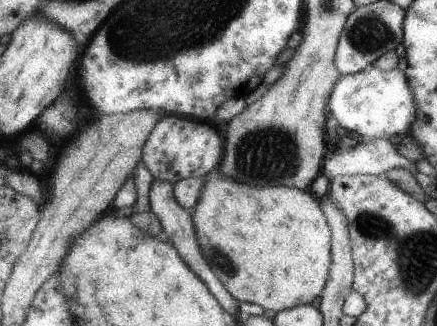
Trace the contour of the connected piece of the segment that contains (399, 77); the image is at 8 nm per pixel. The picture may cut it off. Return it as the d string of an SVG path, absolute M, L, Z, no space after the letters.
M374 65L355 74L341 75L328 104L333 123L348 131L356 131L363 140L390 139L394 135L413 133L419 114L415 91L412 91L408 75L402 69L382 71Z

